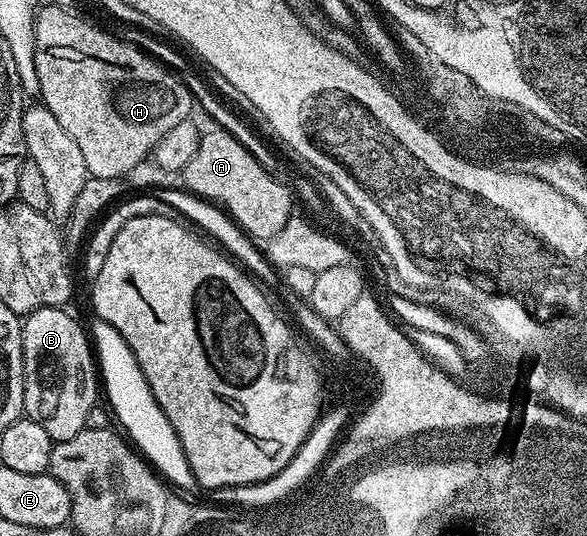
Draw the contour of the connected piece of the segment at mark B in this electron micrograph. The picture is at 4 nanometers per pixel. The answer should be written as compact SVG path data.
M41 307L22 319L24 415L36 421L55 443L85 429L92 407L100 403L100 372L91 336L60 307Z

